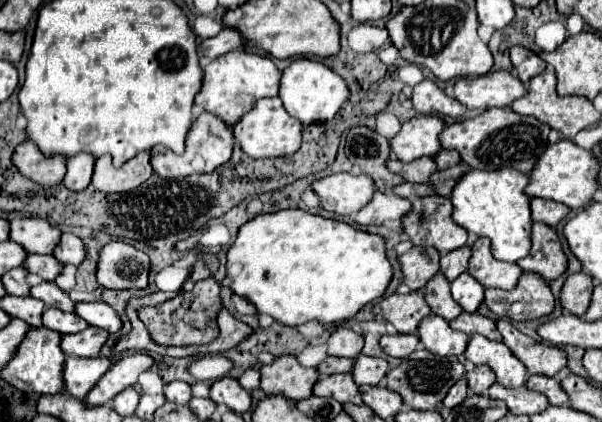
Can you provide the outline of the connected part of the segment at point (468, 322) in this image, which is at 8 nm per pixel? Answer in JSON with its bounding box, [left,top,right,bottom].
[449,313,501,341]

